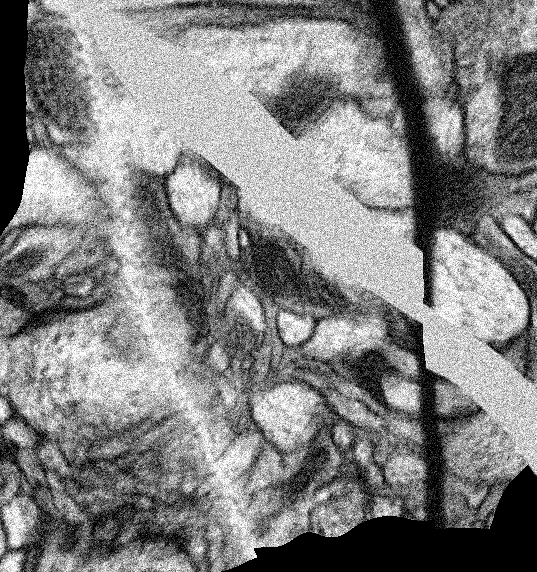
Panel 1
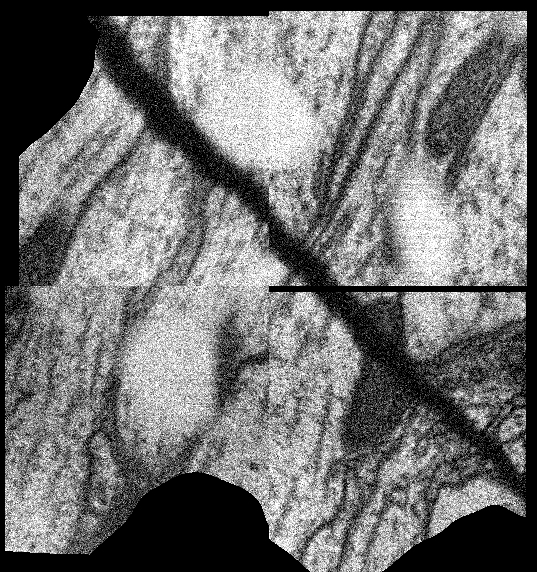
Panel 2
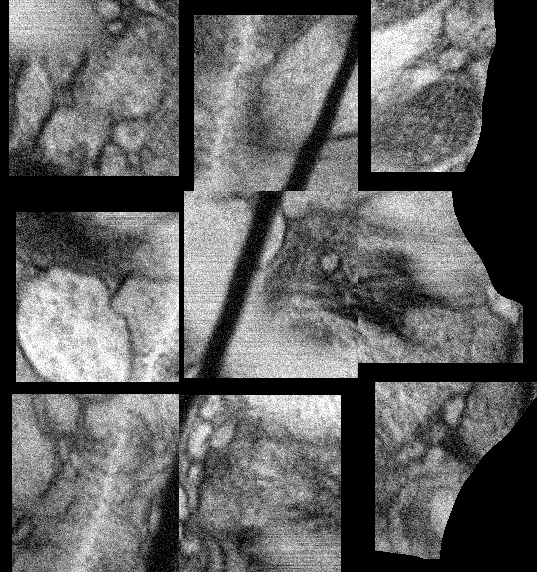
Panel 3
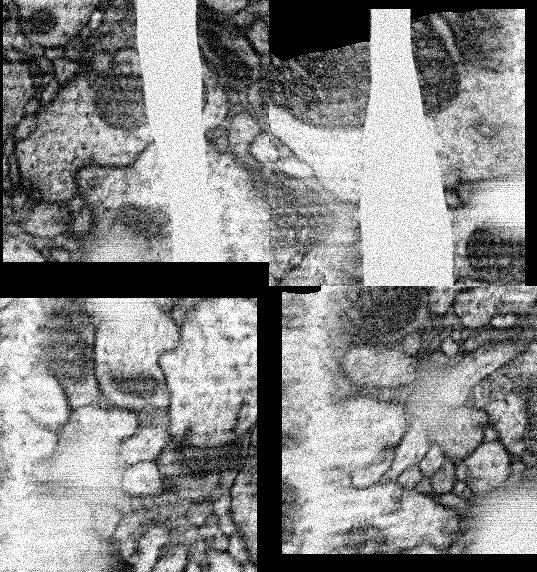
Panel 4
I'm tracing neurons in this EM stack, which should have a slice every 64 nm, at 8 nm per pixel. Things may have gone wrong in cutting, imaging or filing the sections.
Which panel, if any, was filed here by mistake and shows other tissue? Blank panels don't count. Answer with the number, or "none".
2

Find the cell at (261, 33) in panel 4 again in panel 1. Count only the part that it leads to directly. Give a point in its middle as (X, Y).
(213, 252)

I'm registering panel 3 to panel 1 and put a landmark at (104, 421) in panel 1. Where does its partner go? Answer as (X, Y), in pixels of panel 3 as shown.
(327, 436)

